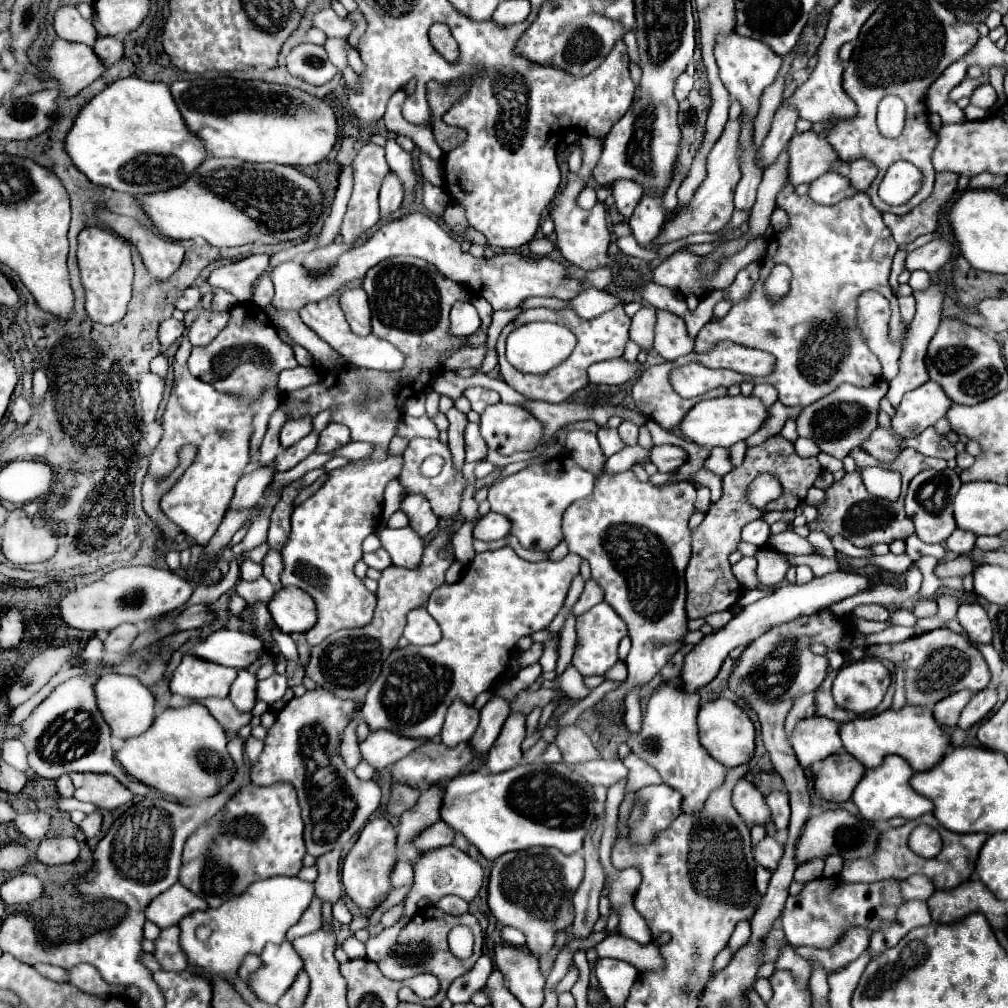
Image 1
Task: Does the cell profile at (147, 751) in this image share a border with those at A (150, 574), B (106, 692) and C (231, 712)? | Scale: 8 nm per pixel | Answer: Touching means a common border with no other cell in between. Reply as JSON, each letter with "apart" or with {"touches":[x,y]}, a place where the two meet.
{"A":"apart","B":{"touches":[144,731]},"C":{"touches":[212,717]}}

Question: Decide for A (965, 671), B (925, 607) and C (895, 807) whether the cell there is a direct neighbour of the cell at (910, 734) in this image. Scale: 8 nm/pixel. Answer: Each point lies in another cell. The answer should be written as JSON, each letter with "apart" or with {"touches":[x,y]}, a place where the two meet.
{"A":{"touches":[919,705]},"B":"apart","C":{"touches":[897,755]}}

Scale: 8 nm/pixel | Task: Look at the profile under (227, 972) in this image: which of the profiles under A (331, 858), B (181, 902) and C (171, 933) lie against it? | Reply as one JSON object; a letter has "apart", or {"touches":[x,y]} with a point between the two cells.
{"A":{"touches":[314,890]},"B":{"touches":[191,913]},"C":{"touches":[182,947]}}

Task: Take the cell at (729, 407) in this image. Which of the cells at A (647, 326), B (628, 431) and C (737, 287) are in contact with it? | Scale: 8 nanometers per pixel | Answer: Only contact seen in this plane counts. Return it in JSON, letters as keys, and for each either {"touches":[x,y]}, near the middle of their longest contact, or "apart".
{"A":"apart","B":"apart","C":"apart"}

